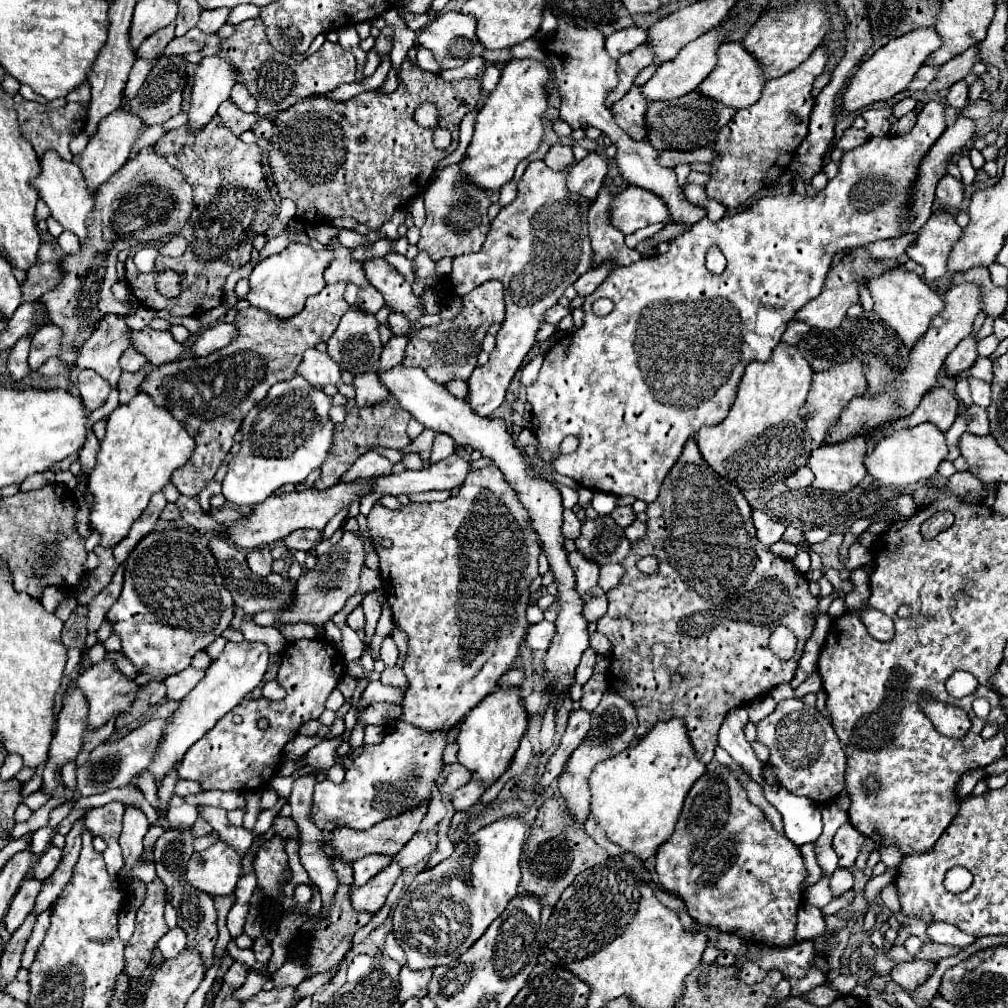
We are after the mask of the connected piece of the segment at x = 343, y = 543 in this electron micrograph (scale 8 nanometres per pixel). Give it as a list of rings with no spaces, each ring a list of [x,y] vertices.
[[[343,532],[343,538],[337,542],[337,546],[333,546],[327,554],[323,554],[313,570],[301,574],[295,590],[299,606],[295,606],[295,610],[283,610],[283,614],[279,614],[279,622],[325,624],[333,614],[337,614],[345,606],[347,598],[359,590],[359,572],[363,568],[365,568],[365,542],[355,532]]]

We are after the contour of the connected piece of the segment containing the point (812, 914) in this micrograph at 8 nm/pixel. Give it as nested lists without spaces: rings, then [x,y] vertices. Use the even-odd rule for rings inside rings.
[[[805,902],[799,910],[799,930],[797,930],[799,940],[809,940],[825,932],[825,920],[820,909]]]

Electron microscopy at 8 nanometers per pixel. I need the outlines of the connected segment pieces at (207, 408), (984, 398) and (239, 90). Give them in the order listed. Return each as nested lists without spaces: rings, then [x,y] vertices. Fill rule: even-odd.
[[[347,284],[325,286],[319,294],[307,298],[307,304],[299,314],[285,320],[273,318],[259,308],[239,310],[235,320],[239,336],[227,348],[205,358],[183,358],[179,362],[171,362],[171,366],[153,368],[153,372],[141,382],[139,390],[151,394],[157,406],[167,406],[167,410],[171,410],[195,438],[193,456],[185,466],[175,470],[171,478],[183,496],[197,496],[215,476],[233,446],[233,436],[243,418],[257,402],[261,402],[261,398],[267,396],[269,386],[279,380],[293,378],[303,352],[333,336],[339,318],[349,308],[343,298],[345,288]]]
[[[969,376],[969,386],[971,386],[971,398],[975,404],[987,408],[991,402],[991,384],[983,382],[983,380],[975,380]]]
[[[237,84],[237,86],[231,90],[231,98],[235,98],[235,104],[237,104],[243,112],[255,112],[255,110],[257,110],[257,100],[249,94],[247,86],[243,86],[243,84]]]

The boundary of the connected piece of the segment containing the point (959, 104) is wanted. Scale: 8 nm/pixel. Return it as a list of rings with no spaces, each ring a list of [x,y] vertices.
[[[955,82],[955,86],[951,86],[947,94],[947,106],[955,110],[963,110],[967,106],[967,94],[969,94],[969,86],[965,82]]]

